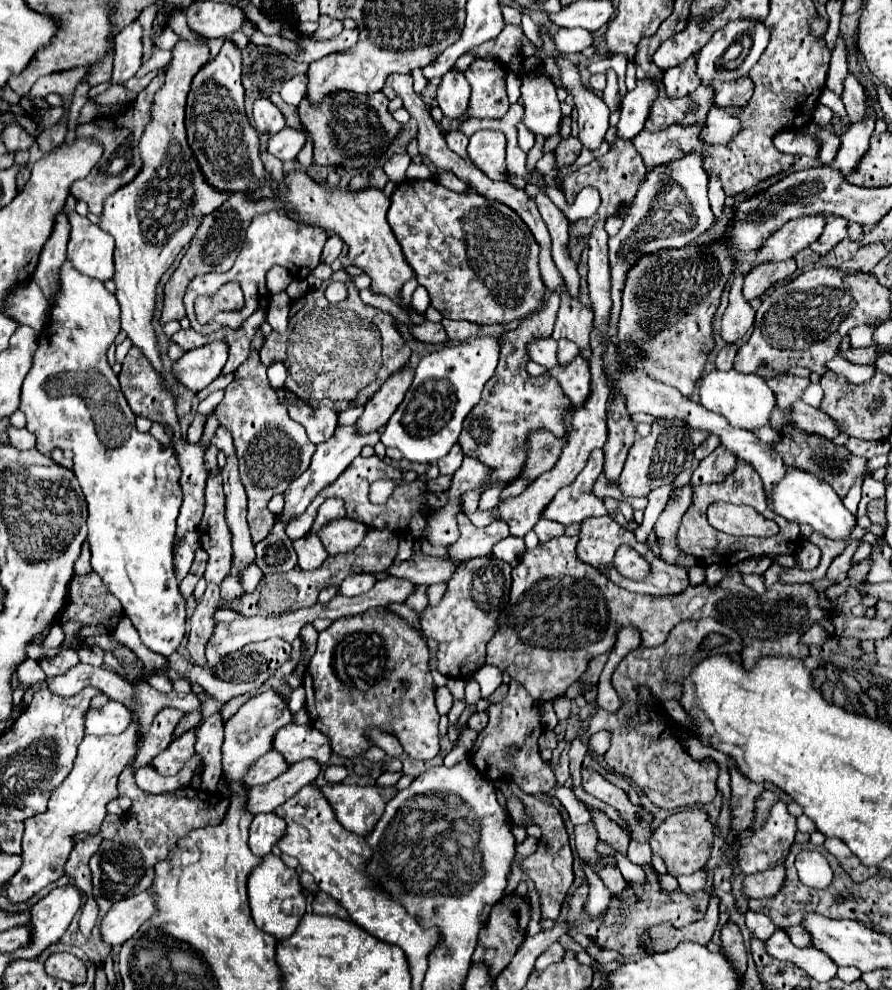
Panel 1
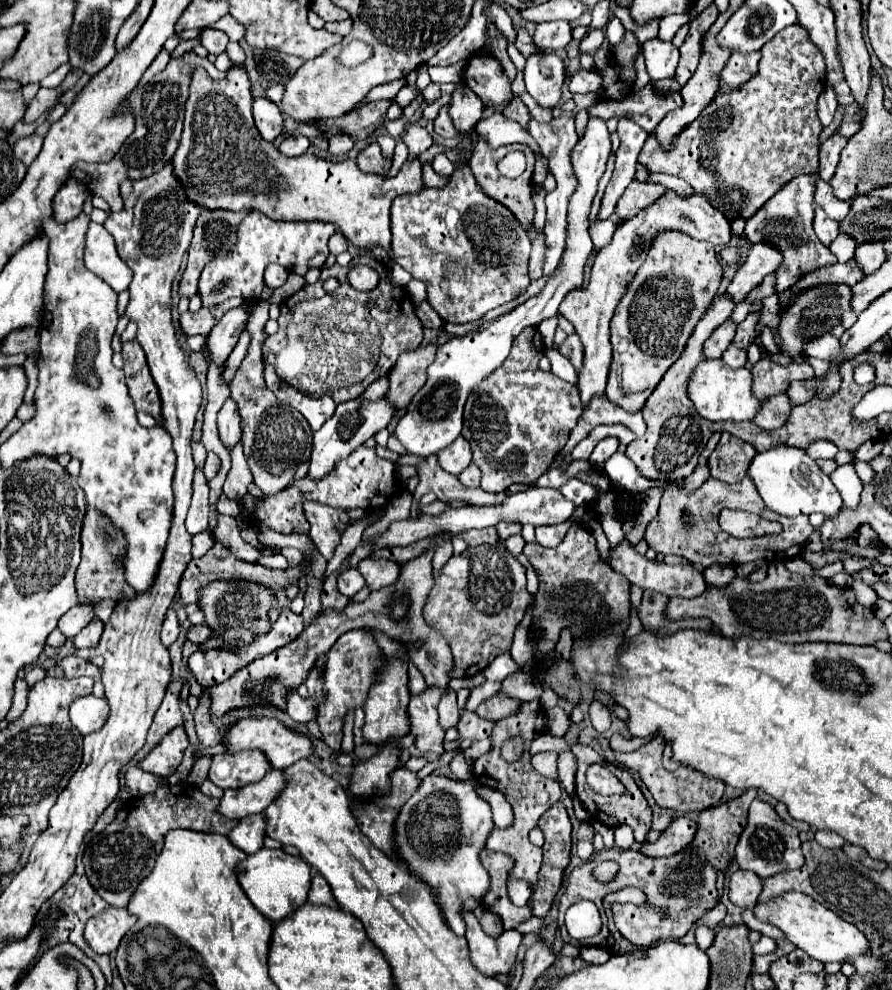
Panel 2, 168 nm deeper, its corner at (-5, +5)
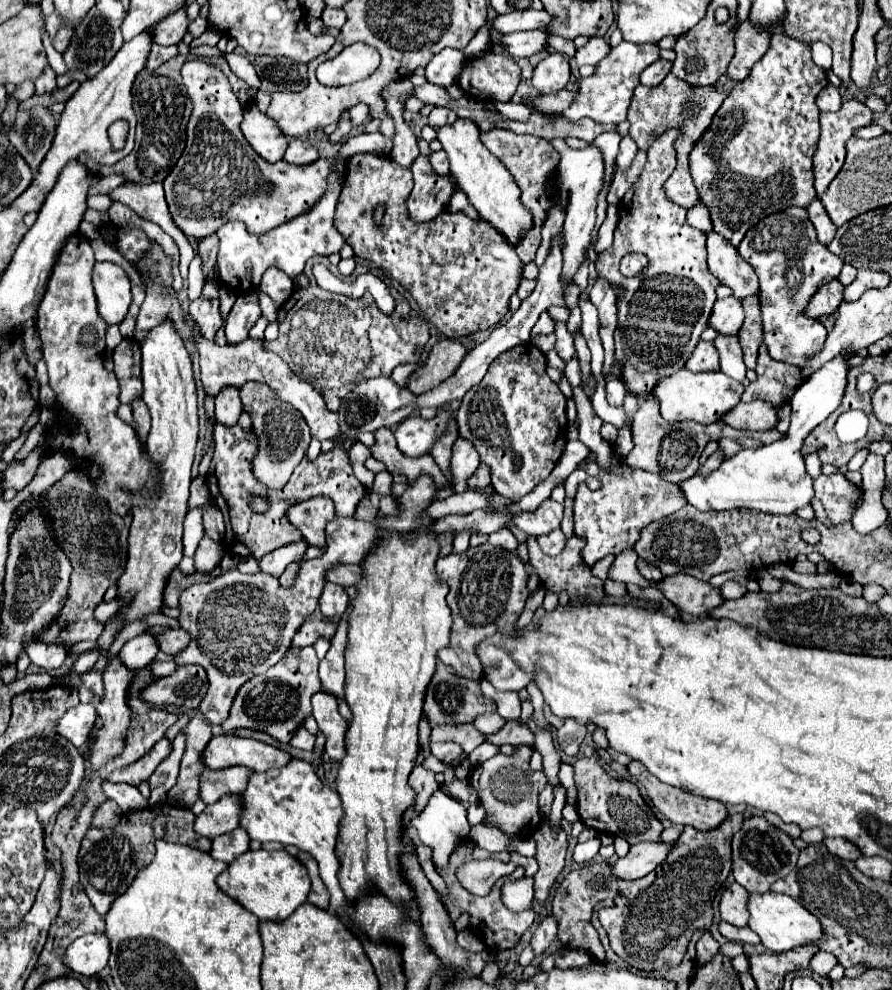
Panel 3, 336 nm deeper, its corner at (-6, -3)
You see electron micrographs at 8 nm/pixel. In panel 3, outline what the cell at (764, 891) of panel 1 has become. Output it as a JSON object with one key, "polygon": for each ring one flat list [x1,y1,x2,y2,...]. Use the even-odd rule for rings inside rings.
{"polygon":[[736,881,724,889,720,897,720,917,722,921,734,925,734,927,744,927,748,923,748,891,738,885]]}

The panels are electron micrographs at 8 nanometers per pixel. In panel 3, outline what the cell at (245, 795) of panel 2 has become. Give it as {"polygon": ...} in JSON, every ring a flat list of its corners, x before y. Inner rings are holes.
{"polygon":[[224,795,214,805,208,805,194,821,194,831,208,839,214,839,222,833,230,833,240,825,240,797]]}

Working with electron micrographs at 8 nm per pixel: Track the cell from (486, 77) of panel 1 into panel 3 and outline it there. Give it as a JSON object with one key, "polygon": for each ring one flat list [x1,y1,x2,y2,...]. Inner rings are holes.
{"polygon":[[486,53,468,59,460,71,458,85,470,97,480,101,510,101,520,83,520,67,510,55]]}

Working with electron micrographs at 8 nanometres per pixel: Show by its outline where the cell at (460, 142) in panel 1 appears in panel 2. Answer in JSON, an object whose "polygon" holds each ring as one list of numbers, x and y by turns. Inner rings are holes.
{"polygon":[[443,109,443,111,439,113,439,117,435,119,435,133,437,133,437,135,441,135,443,139,453,139,453,137,457,137,457,135,459,135,459,131,453,127,451,117,447,115,447,111,445,111,445,109]]}

